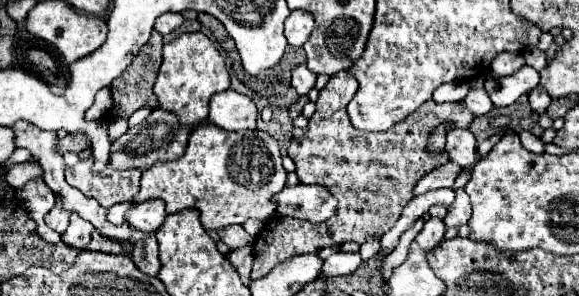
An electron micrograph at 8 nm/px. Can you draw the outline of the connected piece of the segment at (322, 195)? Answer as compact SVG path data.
M298 184L292 188L284 188L278 196L274 196L278 204L280 216L292 216L298 220L308 220L312 224L320 224L336 214L336 200L324 186L306 186Z

